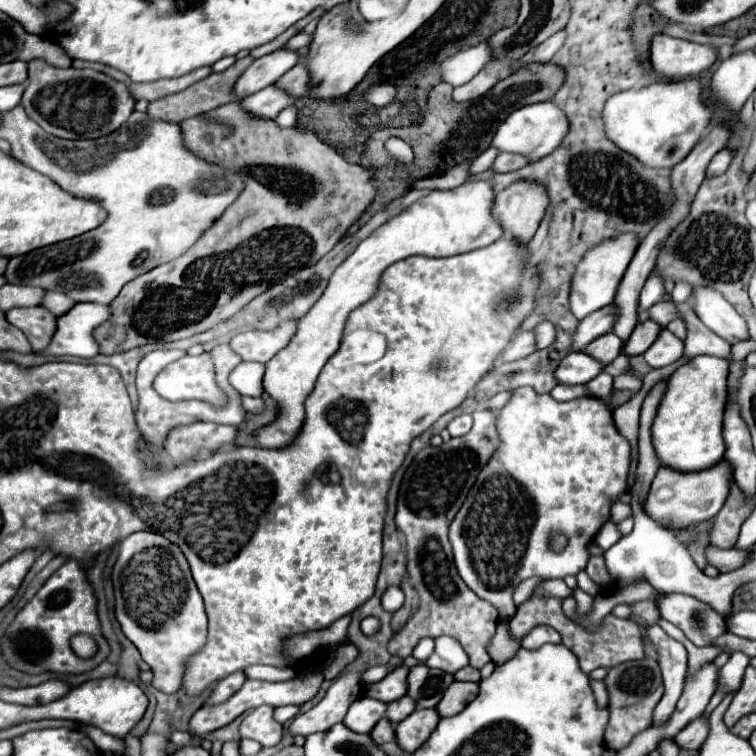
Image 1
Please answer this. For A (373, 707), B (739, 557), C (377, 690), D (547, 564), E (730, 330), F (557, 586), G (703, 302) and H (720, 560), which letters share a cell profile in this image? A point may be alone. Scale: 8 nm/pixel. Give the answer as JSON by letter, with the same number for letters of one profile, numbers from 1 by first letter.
{"A":1,"B":2,"C":3,"D":4,"E":5,"F":6,"G":5,"H":2}

